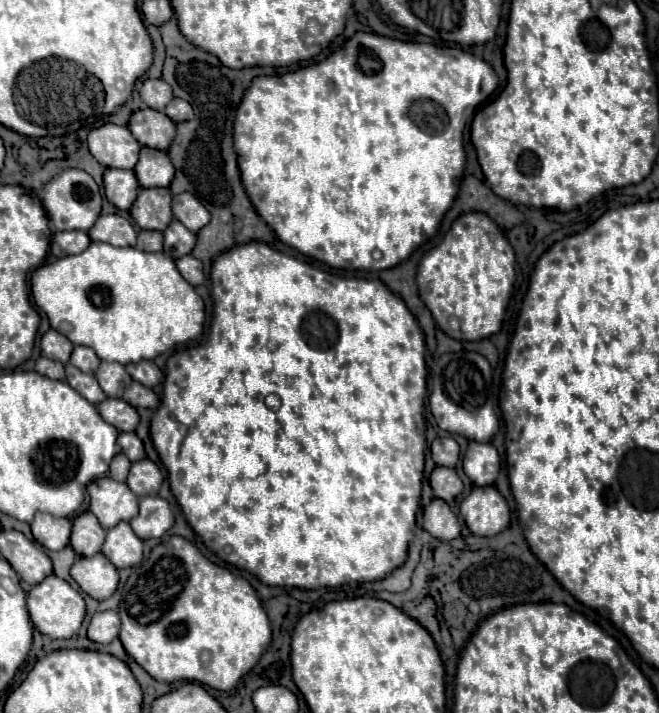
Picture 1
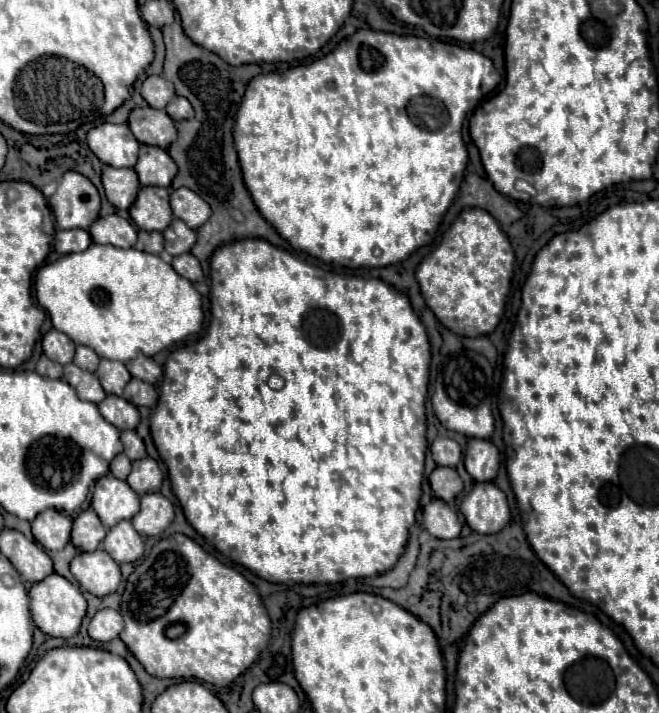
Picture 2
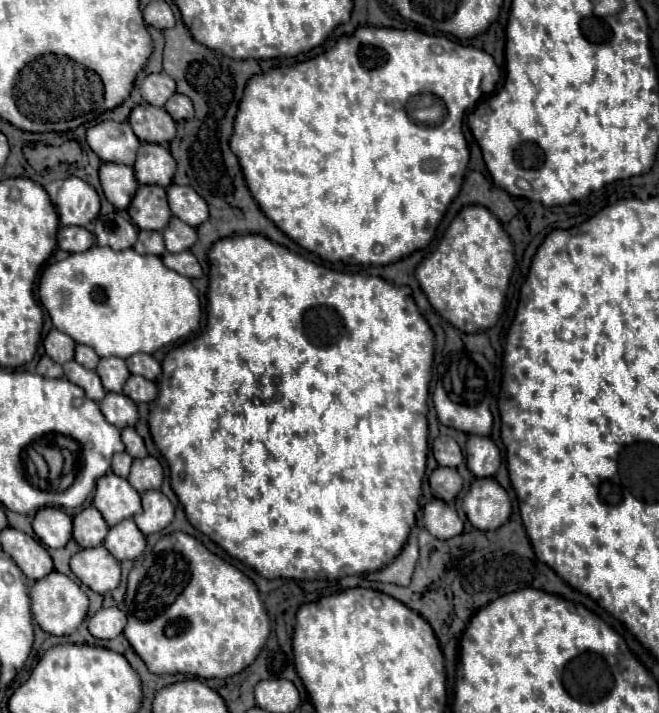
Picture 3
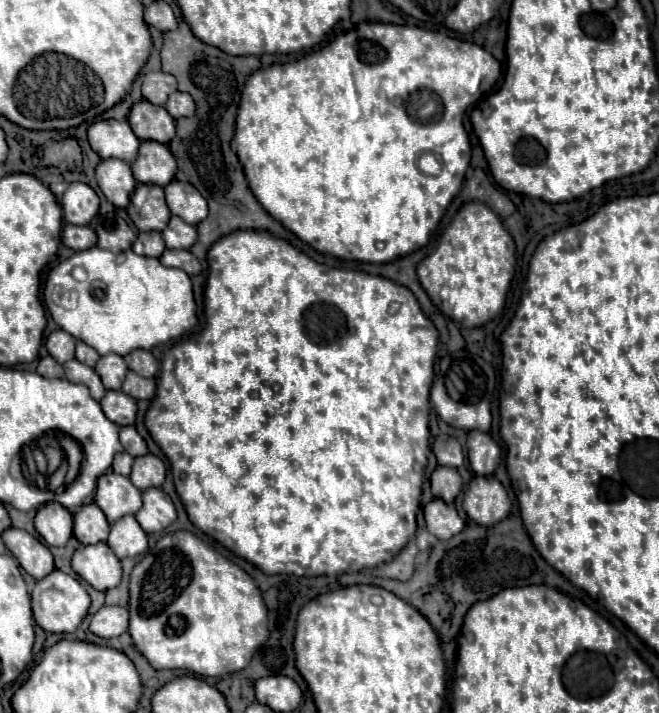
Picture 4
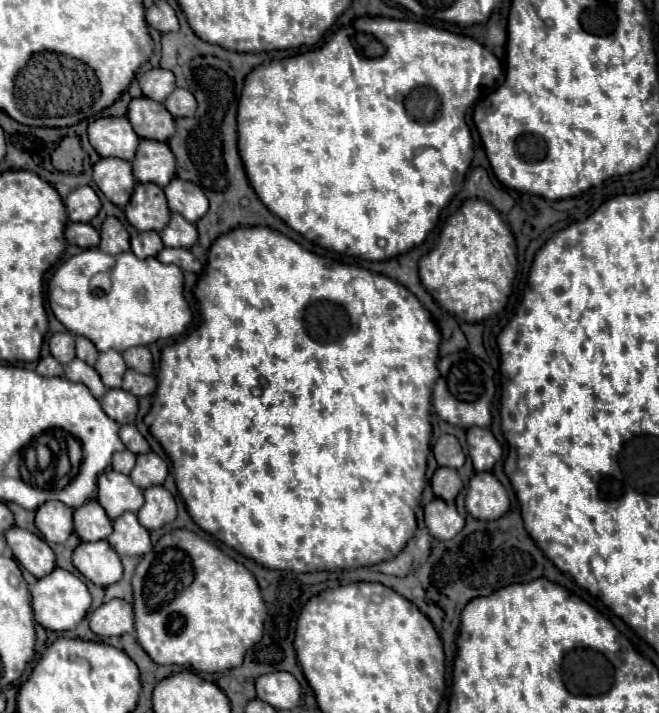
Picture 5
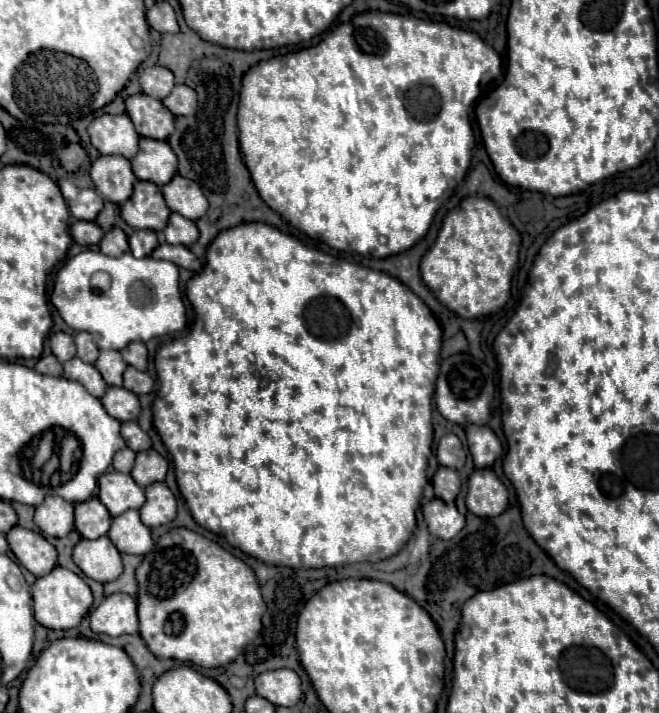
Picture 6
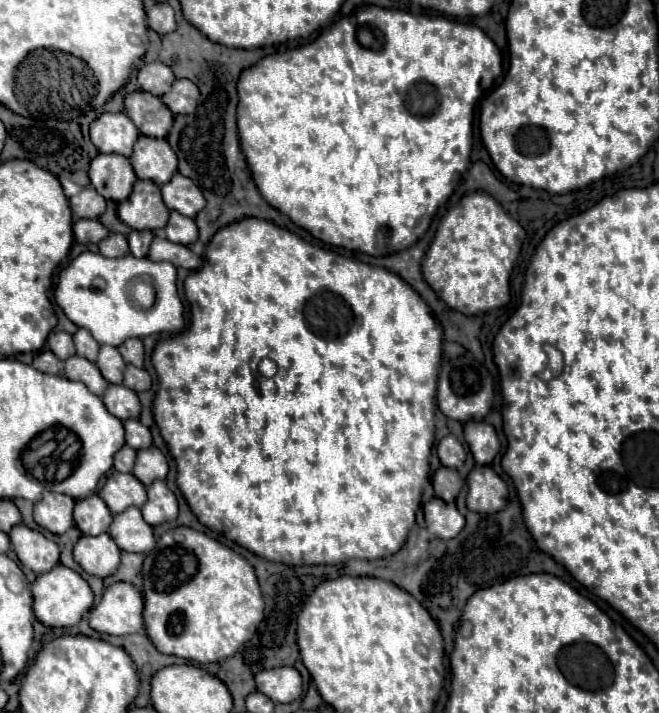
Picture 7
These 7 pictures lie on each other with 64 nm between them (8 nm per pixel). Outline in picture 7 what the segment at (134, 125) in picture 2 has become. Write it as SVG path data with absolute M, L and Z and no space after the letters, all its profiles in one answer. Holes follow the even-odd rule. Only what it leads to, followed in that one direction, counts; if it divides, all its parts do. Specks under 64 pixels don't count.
M134 90L126 96L126 114L138 126L140 134L154 138L164 138L174 122L170 108L158 96L144 90Z

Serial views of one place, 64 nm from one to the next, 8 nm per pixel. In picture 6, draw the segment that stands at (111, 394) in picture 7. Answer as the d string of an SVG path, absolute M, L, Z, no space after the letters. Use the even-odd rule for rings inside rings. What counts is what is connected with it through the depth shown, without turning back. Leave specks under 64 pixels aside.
M108 386L106 394L100 398L100 402L106 408L106 412L120 422L136 420L140 414L138 396L122 386Z

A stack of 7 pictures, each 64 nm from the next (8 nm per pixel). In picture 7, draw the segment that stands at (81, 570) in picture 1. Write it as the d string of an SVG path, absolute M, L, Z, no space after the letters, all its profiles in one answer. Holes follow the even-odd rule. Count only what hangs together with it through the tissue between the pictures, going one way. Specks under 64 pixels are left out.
M110 534L80 536L74 546L74 560L88 572L106 578L120 566L120 548Z

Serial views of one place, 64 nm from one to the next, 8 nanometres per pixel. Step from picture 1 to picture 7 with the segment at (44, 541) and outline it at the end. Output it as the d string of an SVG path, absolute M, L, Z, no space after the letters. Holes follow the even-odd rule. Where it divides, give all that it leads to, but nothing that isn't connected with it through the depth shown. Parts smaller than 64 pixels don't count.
M44 492L42 500L34 504L34 520L52 534L64 534L74 526L72 508L74 498L58 492Z

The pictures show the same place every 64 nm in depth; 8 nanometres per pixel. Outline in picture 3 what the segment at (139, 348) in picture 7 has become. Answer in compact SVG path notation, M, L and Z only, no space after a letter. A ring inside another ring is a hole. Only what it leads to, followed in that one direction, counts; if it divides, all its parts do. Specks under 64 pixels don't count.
M134 354L126 360L126 366L132 374L140 374L148 380L156 380L162 372L162 366L150 354Z

